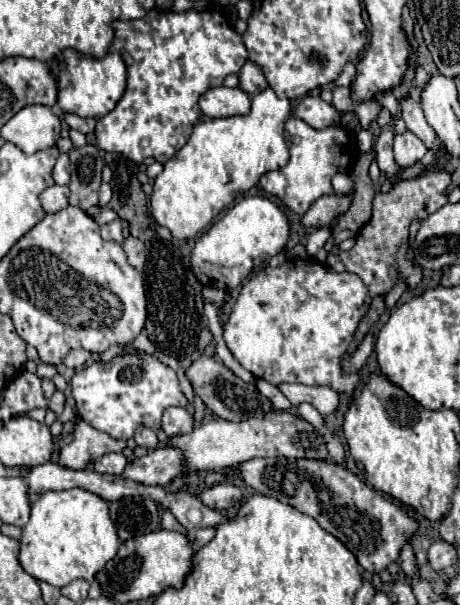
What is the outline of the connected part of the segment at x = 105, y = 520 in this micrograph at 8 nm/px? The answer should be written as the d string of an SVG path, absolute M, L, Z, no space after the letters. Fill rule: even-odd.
M84 489L46 491L32 505L30 521L22 527L18 561L34 579L62 589L76 579L92 581L116 555L118 547L116 527L108 517L108 503L104 499Z

